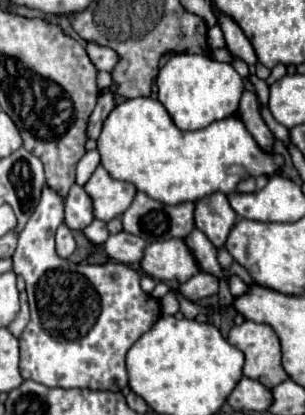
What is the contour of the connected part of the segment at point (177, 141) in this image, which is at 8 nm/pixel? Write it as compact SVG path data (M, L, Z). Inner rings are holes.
M135 97L115 105L103 123L97 151L101 165L113 179L133 183L165 205L197 201L215 191L229 195L241 179L273 175L283 163L281 157L261 151L237 115L199 131L181 131L165 107L151 97Z

